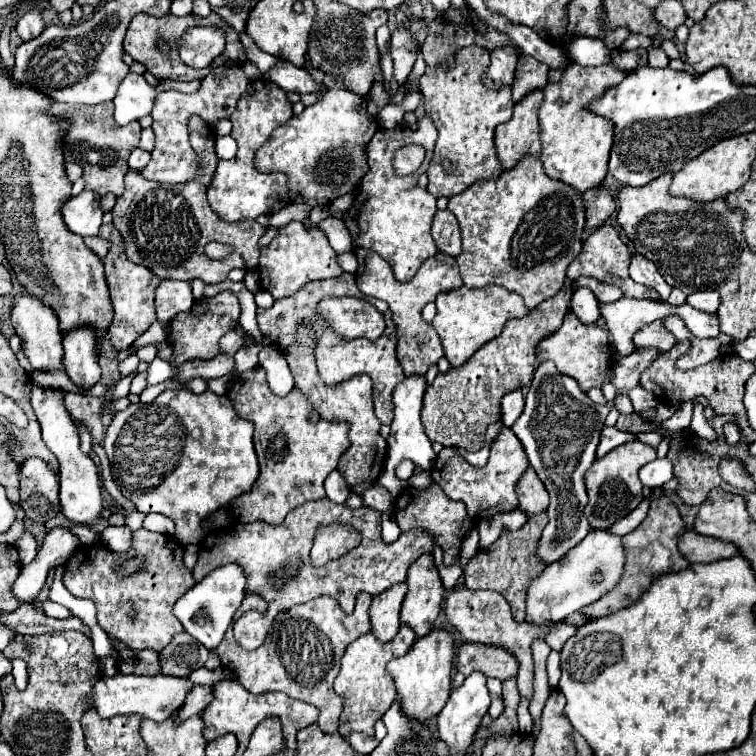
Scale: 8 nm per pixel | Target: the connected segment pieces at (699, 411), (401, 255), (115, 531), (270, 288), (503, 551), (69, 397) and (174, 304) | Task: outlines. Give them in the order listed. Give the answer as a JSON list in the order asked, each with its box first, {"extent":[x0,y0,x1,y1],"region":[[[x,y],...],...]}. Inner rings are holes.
[{"extent":[691,404,717,442],"region":[[[695,404],[695,406],[693,406],[691,430],[693,430],[697,436],[707,438],[707,440],[711,440],[711,442],[717,440],[717,432],[713,430],[713,426],[709,426],[709,420],[703,416],[703,406],[701,406],[701,404]]]},{"extent":[343,114,439,282],"region":[[[427,114],[419,120],[419,128],[415,132],[407,126],[397,126],[393,130],[377,130],[367,144],[369,172],[361,180],[361,190],[357,192],[353,206],[343,216],[355,246],[375,250],[381,258],[385,258],[391,264],[393,274],[399,282],[409,282],[409,278],[413,278],[419,266],[439,252],[431,236],[431,224],[437,212],[435,198],[427,190],[419,188],[419,176],[425,174],[429,168],[435,140],[437,128],[433,126],[433,118],[429,118]],[[407,144],[421,144],[427,156],[417,172],[409,176],[397,176],[393,170],[393,156],[399,148]]]},{"extent":[101,526,133,554],"region":[[[109,526],[101,532],[103,544],[115,554],[127,554],[133,542],[133,532],[129,526]]]},{"extent":[259,222,343,298],"region":[[[289,222],[279,230],[279,234],[271,240],[271,244],[261,250],[259,274],[263,290],[267,290],[273,298],[285,298],[293,296],[307,282],[341,276],[343,268],[339,266],[337,254],[321,228],[317,226],[307,228],[303,222]]]},{"extent":[465,514,547,622],"region":[[[539,514],[533,520],[529,520],[523,528],[515,532],[503,532],[501,538],[495,544],[491,544],[491,548],[479,550],[465,566],[465,586],[469,590],[481,588],[503,594],[505,600],[511,604],[511,612],[517,618],[517,622],[525,618],[525,598],[529,582],[537,578],[537,574],[541,574],[541,570],[545,568],[543,562],[539,562],[539,558],[535,556],[535,548],[545,524],[547,524],[547,514]]]},{"extent":[63,392,105,446],"region":[[[63,392],[63,404],[73,414],[73,418],[81,420],[91,434],[93,446],[101,446],[105,438],[105,424],[101,420],[101,404],[104,397],[83,396],[73,392]]]},{"extent":[155,280,195,322],"region":[[[163,280],[155,292],[157,320],[169,322],[179,312],[189,312],[195,298],[191,294],[191,284],[181,280]]]}]

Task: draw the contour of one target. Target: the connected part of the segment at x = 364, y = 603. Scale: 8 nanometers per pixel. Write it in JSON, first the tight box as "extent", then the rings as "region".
{"extent":[215,592,373,734],"region":[[[360,592],[356,598],[353,614],[343,614],[339,604],[329,596],[315,598],[309,604],[293,606],[277,614],[263,646],[253,652],[243,650],[235,642],[233,630],[229,628],[223,642],[215,648],[215,654],[221,658],[221,664],[227,670],[235,670],[239,674],[239,682],[249,692],[279,690],[291,698],[317,706],[319,708],[317,724],[321,726],[323,732],[333,734],[339,728],[339,716],[343,710],[341,696],[335,694],[333,690],[333,680],[339,672],[339,660],[345,648],[353,640],[371,630],[369,620],[371,598],[373,598],[371,594]]]}

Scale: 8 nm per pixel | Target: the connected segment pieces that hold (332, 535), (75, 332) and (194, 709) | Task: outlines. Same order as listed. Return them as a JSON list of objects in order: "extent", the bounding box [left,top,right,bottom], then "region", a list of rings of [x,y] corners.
[{"extent":[311,526,359,566],"region":[[[327,526],[319,528],[315,536],[315,544],[311,548],[311,562],[313,566],[323,566],[325,562],[339,558],[347,550],[355,548],[359,544],[359,536],[349,526]]]},{"extent":[63,326,101,388],"region":[[[77,326],[63,336],[63,364],[67,376],[81,388],[91,388],[101,378],[97,330],[93,326]]]},{"extent":[177,684,213,720],"region":[[[195,684],[193,690],[187,694],[183,706],[179,708],[179,714],[177,714],[177,720],[185,720],[193,714],[199,714],[205,710],[205,706],[213,700],[213,686],[207,686],[207,684]]]}]

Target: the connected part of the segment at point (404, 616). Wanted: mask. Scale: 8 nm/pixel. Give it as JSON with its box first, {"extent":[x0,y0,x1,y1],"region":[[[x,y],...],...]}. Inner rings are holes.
{"extent":[401,554,445,636],"region":[[[423,554],[409,566],[407,586],[409,592],[401,606],[401,622],[411,626],[417,636],[425,636],[439,616],[445,598],[445,586],[431,554]]]}

